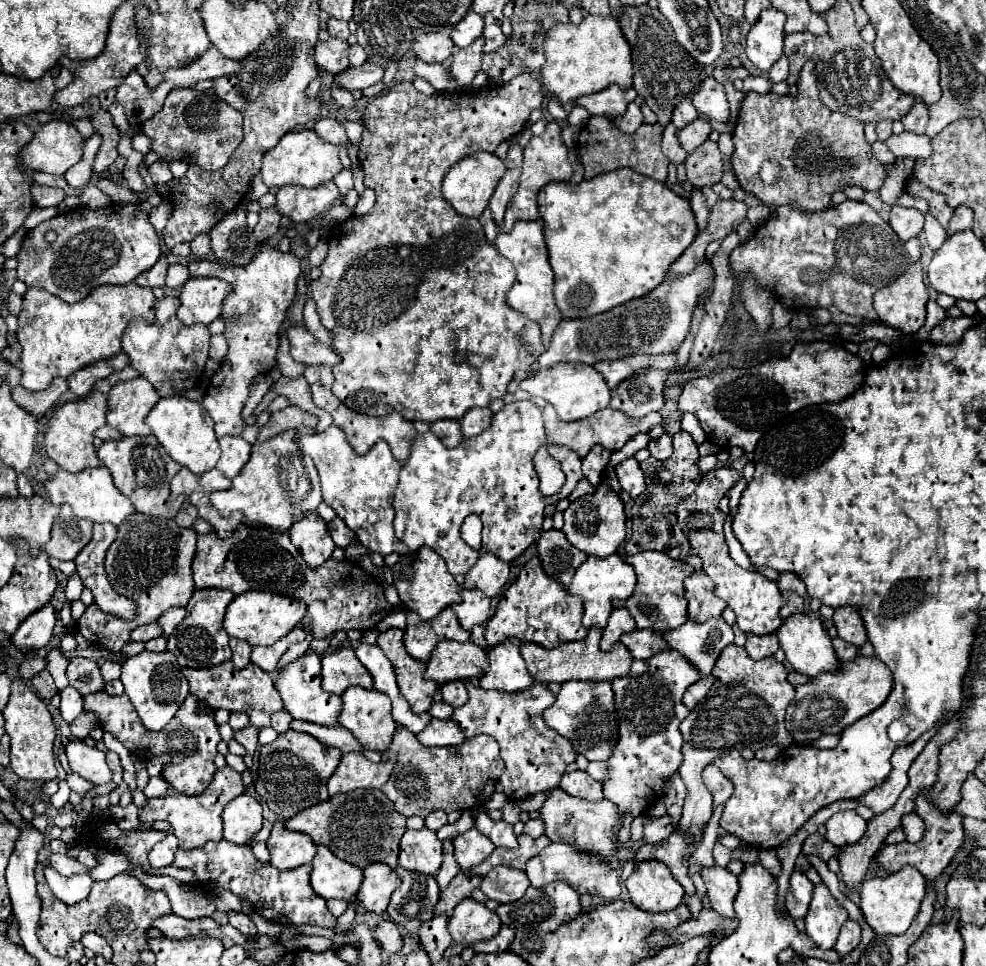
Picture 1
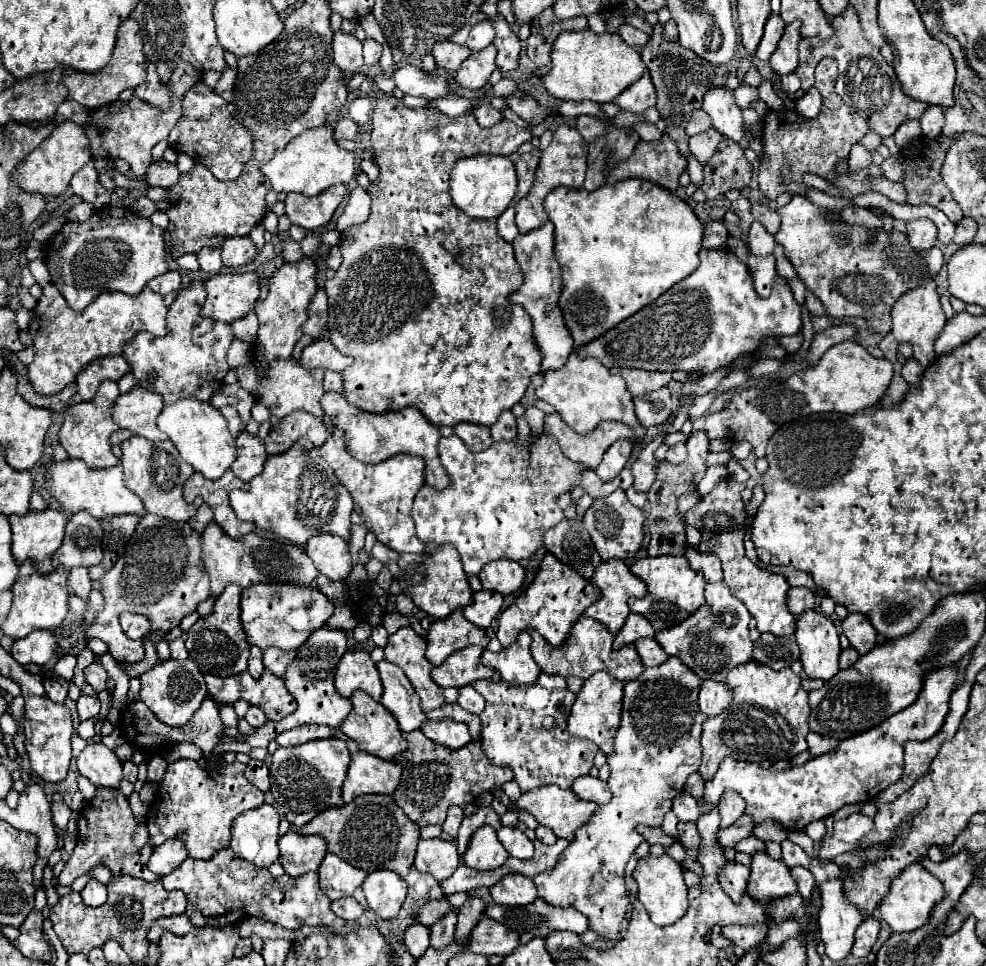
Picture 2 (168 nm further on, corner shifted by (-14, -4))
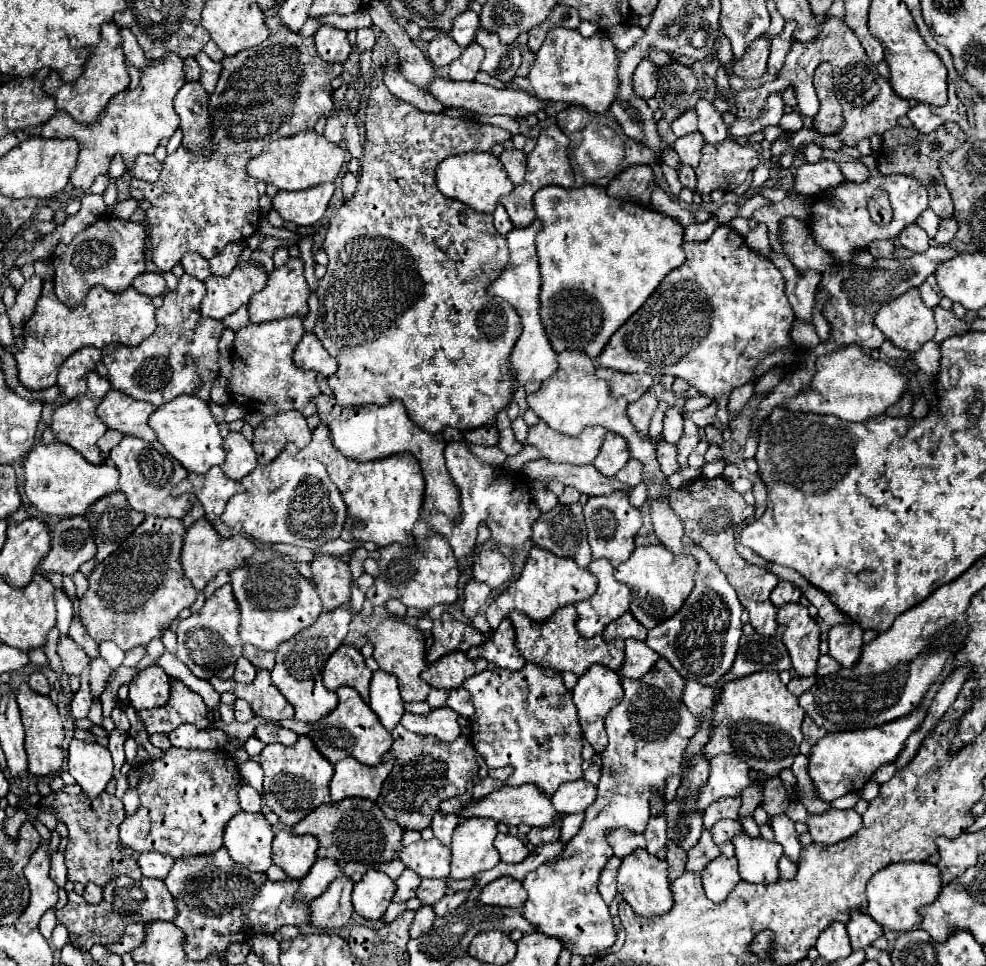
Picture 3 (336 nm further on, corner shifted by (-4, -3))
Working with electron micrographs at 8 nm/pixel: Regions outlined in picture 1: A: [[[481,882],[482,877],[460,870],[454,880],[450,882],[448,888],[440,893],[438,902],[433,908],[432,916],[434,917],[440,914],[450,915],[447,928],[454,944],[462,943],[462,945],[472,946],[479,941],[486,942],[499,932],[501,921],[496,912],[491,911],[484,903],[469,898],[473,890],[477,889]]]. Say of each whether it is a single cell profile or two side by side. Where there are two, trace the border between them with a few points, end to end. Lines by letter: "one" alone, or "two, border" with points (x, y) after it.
A: two, border (468, 897), (466, 896), (450, 914)

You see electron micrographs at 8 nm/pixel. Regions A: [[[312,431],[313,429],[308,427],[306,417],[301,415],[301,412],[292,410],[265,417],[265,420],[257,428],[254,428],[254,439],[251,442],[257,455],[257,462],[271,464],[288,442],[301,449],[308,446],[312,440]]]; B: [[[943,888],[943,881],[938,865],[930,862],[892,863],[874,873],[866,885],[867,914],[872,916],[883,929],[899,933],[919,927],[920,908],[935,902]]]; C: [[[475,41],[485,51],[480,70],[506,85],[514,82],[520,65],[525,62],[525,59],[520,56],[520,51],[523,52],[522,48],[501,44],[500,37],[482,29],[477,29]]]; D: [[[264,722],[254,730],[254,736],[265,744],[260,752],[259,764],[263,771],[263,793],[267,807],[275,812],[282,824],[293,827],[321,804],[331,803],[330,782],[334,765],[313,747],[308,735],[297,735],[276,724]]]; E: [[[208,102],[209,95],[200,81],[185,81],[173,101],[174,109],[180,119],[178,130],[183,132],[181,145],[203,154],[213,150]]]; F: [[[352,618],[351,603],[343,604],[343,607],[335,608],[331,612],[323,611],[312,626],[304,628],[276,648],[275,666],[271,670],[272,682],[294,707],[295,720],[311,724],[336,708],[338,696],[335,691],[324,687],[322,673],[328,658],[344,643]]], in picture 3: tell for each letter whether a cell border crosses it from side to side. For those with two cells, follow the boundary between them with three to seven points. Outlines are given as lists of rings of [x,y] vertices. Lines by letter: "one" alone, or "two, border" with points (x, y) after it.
A: one
B: one
C: one
D: two, border (297, 735), (295, 741), (290, 745), (276, 741), (266, 745)
E: one
F: one

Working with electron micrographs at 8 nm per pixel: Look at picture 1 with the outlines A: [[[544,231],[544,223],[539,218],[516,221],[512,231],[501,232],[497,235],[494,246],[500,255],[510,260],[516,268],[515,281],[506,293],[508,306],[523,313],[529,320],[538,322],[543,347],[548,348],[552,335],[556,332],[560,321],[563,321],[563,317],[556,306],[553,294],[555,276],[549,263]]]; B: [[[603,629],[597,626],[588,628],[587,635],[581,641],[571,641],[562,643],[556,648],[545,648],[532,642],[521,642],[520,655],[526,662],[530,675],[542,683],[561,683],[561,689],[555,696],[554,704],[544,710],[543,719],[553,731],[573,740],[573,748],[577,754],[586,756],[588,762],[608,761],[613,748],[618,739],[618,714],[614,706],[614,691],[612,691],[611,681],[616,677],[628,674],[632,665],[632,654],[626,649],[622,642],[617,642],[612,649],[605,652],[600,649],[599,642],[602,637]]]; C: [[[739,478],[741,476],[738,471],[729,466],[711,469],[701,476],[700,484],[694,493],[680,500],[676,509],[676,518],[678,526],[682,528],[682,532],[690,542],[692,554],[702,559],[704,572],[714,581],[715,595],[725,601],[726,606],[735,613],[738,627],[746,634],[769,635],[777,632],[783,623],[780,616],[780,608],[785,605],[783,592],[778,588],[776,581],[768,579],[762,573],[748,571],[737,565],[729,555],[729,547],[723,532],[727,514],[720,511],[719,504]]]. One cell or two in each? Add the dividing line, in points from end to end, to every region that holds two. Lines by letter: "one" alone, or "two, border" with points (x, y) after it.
A: one
B: two, border (610, 682), (607, 680), (595, 681), (571, 678), (561, 683)
C: one

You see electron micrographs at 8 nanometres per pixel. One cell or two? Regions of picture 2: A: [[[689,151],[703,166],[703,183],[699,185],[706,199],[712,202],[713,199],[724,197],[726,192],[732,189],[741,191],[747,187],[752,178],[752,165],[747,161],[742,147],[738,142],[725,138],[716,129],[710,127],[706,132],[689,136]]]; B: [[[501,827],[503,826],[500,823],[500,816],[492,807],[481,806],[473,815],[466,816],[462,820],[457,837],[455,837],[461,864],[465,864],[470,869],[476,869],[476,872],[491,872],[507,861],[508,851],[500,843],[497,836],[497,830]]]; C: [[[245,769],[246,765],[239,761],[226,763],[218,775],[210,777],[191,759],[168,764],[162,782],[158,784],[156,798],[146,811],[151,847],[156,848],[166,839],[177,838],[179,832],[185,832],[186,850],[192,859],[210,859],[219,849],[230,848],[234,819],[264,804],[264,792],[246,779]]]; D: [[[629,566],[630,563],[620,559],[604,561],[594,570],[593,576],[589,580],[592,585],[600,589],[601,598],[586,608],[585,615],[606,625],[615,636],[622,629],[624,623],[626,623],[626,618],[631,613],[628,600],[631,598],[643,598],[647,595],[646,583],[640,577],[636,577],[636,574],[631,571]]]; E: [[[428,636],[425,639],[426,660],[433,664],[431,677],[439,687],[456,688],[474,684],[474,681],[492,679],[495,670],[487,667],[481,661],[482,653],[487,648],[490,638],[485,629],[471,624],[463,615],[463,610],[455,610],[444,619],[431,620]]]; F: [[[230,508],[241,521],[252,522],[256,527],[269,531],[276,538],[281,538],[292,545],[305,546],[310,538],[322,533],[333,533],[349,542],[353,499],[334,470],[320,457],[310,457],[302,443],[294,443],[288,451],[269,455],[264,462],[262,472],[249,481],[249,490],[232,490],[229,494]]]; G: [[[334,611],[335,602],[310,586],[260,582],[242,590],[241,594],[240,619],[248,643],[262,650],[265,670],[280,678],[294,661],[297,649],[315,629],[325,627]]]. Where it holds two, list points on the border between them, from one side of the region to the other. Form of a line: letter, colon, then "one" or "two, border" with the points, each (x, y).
A: two, border (724, 137), (714, 152), (703, 166)
B: two, border (496, 830), (486, 824), (469, 838), (463, 853), (462, 859), (464, 863)
C: one
D: one
E: two, border (484, 648), (479, 645), (459, 648), (441, 663), (433, 666)
F: one
G: two, border (296, 650), (269, 647), (263, 652)

